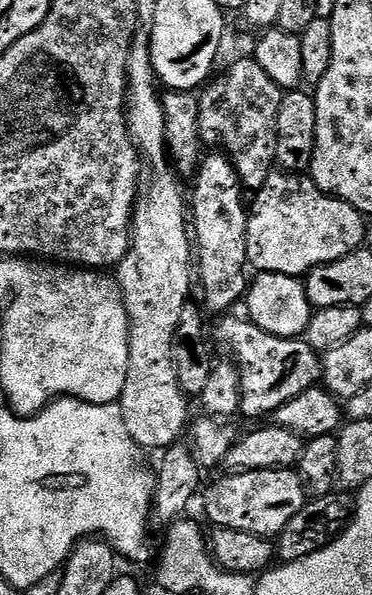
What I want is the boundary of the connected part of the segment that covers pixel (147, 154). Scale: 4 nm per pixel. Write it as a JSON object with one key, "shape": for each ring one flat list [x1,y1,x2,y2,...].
{"shape":[[137,34,132,41,132,52,128,55,128,97,126,100,128,131,143,158,152,162,152,180,139,192,136,210,132,213,132,248,115,268,114,278,124,299,124,308,128,314,128,344,130,361,126,369,126,385,118,400,122,417,130,437,141,449,160,447,167,449,185,434,190,423,188,415,189,396,184,394,182,385,178,385,178,373,174,370,174,329,182,309,190,302,188,295,194,291,194,243,190,238,190,223,186,218,186,191,180,188,181,176,170,166,166,154,168,145,168,122,164,116,164,100,158,86,156,70,152,67,152,48,147,34]]}

